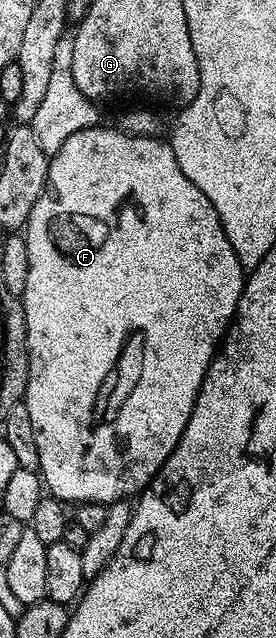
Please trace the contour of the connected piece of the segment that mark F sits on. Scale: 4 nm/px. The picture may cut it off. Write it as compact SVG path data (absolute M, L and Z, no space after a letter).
M95 126L72 134L72 138L68 138L68 142L64 142L64 146L60 146L56 155L49 157L50 169L46 179L46 189L40 194L36 206L32 206L32 214L24 229L26 245L28 246L28 266L30 267L28 286L24 286L24 294L20 297L26 319L26 353L30 359L24 403L28 410L28 418L32 418L32 434L36 434L36 454L40 454L38 472L42 477L45 491L70 506L84 503L109 506L118 500L130 500L137 497L145 488L149 488L152 478L164 466L164 462L172 454L172 450L176 450L176 442L180 442L180 434L184 434L184 430L188 426L188 418L192 414L192 406L196 402L198 391L204 382L204 374L219 351L230 327L230 322L238 309L238 299L242 293L242 287L246 285L246 276L244 269L240 266L240 258L236 258L236 250L232 250L232 242L228 242L228 234L224 234L224 226L216 214L216 206L212 206L212 202L208 202L208 198L204 198L203 192L196 186L192 186L192 182L188 182L188 178L184 178L184 170L180 170L180 162L176 162L176 154L172 154L169 143L165 139L158 139L157 135L136 136L132 132L123 132L118 126L114 126L114 128Z

